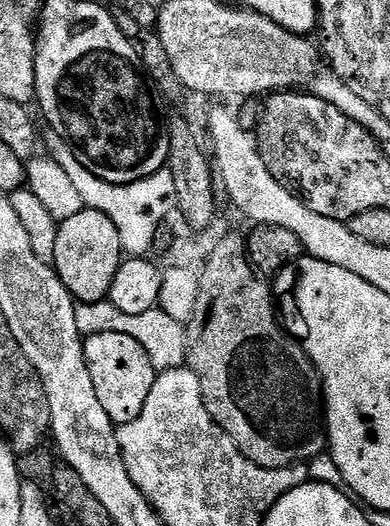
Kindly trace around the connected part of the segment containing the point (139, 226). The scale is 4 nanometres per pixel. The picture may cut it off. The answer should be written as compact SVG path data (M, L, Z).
M48 131L46 135L46 151L51 159L59 163L61 170L65 170L65 174L69 174L69 178L73 181L73 186L77 186L77 191L81 193L84 205L88 208L96 208L99 212L104 212L112 220L117 226L121 246L132 257L146 257L148 255L147 251L151 248L151 239L154 238L155 231L158 228L160 230L169 210L177 207L175 202L177 189L173 186L173 174L170 168L162 168L157 174L132 184L110 184L90 172L79 161L79 156L71 149L70 144L62 140L58 134Z

